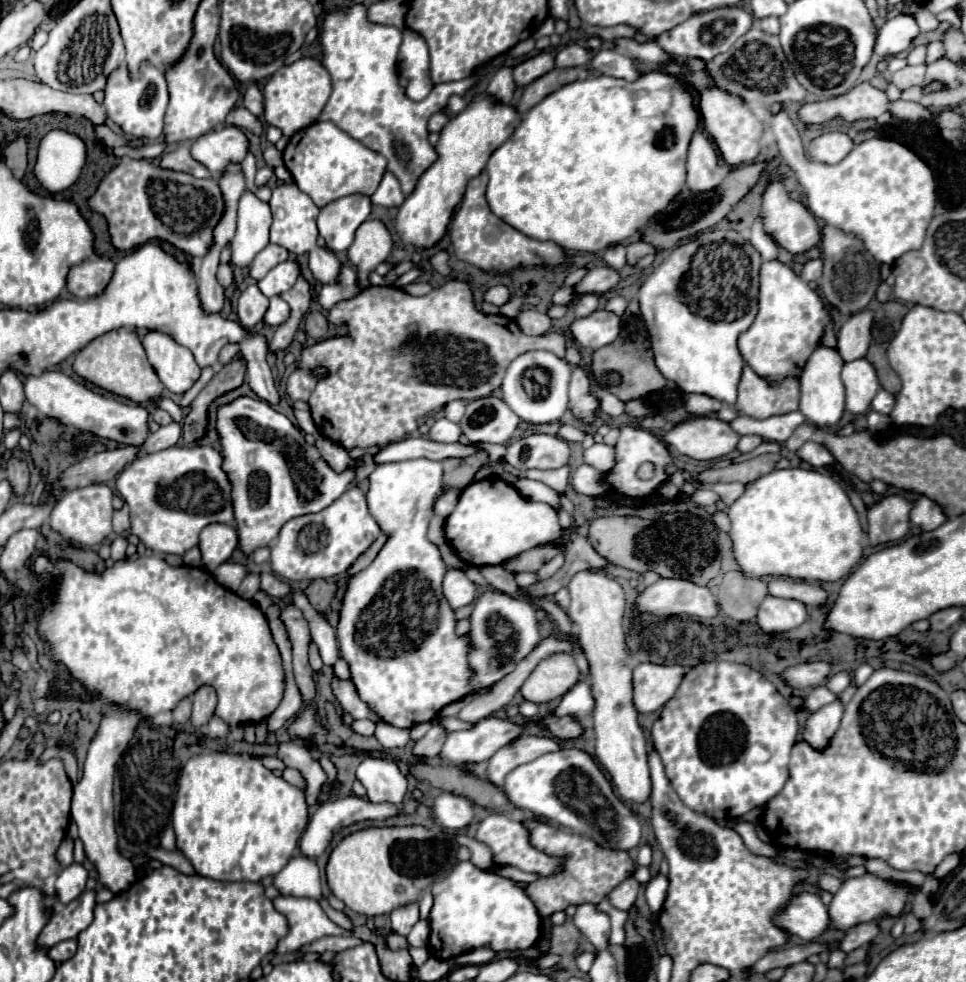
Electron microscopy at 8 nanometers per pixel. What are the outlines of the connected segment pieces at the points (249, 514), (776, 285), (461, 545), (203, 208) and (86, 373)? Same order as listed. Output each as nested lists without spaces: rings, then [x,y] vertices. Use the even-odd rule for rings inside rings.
[[[239,398],[217,412],[217,430],[223,446],[223,470],[233,482],[233,508],[239,546],[249,556],[255,548],[269,546],[281,526],[303,514],[321,512],[351,484],[353,466],[335,474],[321,460],[315,446],[305,444],[303,432],[259,398]],[[277,470],[281,470],[277,474]]]
[[[763,262],[759,280],[759,312],[749,330],[739,336],[739,352],[745,364],[769,382],[799,376],[811,352],[821,344],[829,314],[821,296],[809,288],[787,264]]]
[[[495,476],[463,488],[453,514],[445,520],[445,534],[455,554],[469,566],[495,566],[531,548],[565,544],[563,530],[551,506],[523,498],[515,486]]]
[[[123,158],[87,198],[87,206],[105,216],[111,244],[131,250],[149,240],[163,240],[189,256],[205,256],[213,246],[213,230],[223,218],[225,202],[215,178],[197,180],[185,172],[155,166],[149,160]]]
[[[127,328],[111,330],[91,340],[83,350],[77,352],[73,362],[73,372],[103,390],[109,390],[117,396],[125,396],[137,404],[153,402],[163,392],[163,384],[159,384],[159,376],[155,376],[155,370],[147,362],[141,340],[133,330],[127,330]]]

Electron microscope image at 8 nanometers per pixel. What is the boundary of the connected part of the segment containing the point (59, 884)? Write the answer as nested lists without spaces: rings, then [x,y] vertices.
[[[73,862],[71,866],[59,870],[57,882],[55,882],[55,890],[57,890],[59,902],[61,904],[69,904],[71,900],[75,900],[85,890],[87,876],[89,874],[87,874],[85,866],[77,864],[77,862]]]

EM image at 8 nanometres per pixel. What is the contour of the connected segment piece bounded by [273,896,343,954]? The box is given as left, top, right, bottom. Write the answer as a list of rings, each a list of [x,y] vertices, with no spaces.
[[[277,896],[273,898],[273,906],[279,914],[287,918],[289,924],[287,934],[277,944],[279,954],[291,954],[303,944],[309,944],[323,936],[343,934],[343,928],[333,924],[319,906],[319,902],[313,898]]]

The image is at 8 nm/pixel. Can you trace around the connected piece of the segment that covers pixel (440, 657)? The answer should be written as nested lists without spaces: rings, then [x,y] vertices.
[[[427,458],[379,464],[371,472],[367,506],[389,538],[379,550],[377,558],[365,570],[349,576],[339,610],[339,652],[349,664],[357,694],[381,722],[397,728],[411,728],[421,722],[431,722],[443,706],[461,700],[471,690],[471,678],[475,674],[467,662],[467,654],[471,650],[469,634],[455,634],[455,612],[447,604],[441,590],[441,582],[447,572],[445,562],[441,560],[439,548],[427,538],[427,526],[433,516],[441,476],[441,462]]]

